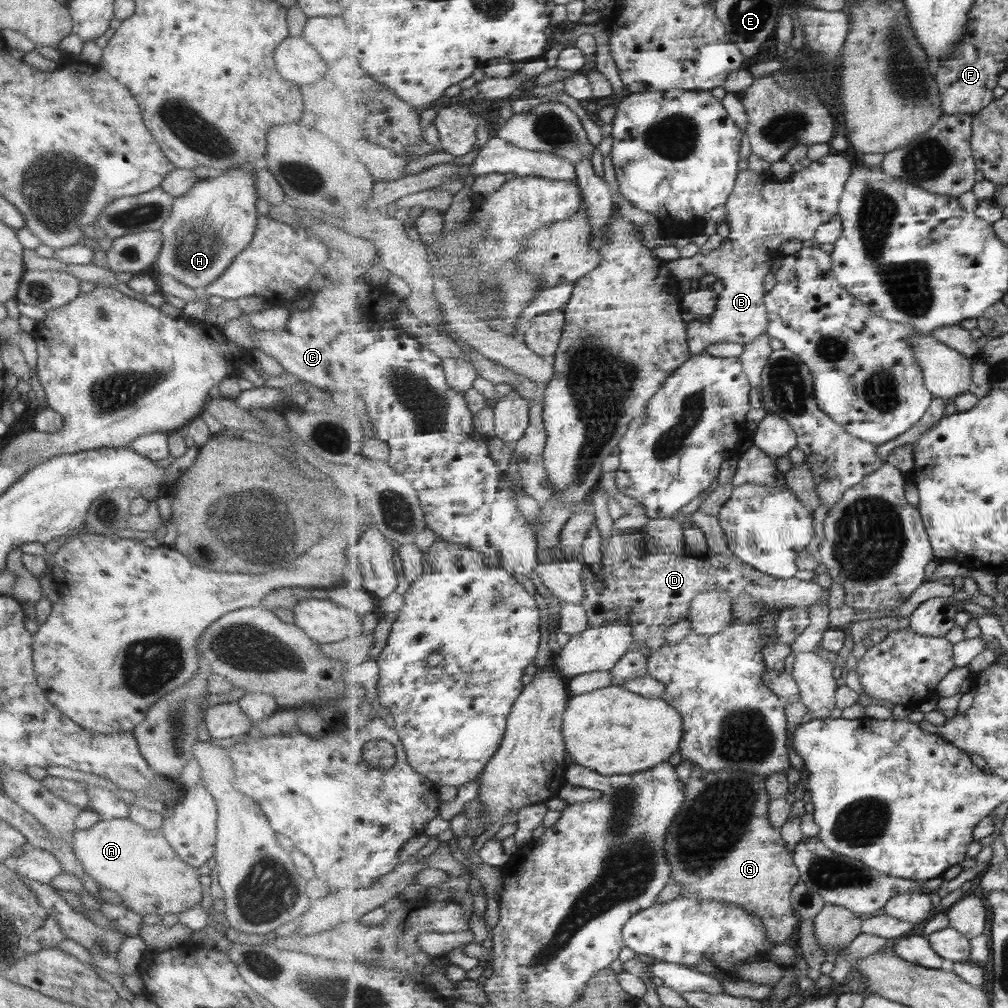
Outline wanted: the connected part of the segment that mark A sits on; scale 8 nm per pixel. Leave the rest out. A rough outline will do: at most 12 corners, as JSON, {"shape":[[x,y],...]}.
{"shape":[[127,818],[75,829],[94,882],[142,916],[199,904],[198,870]]}

